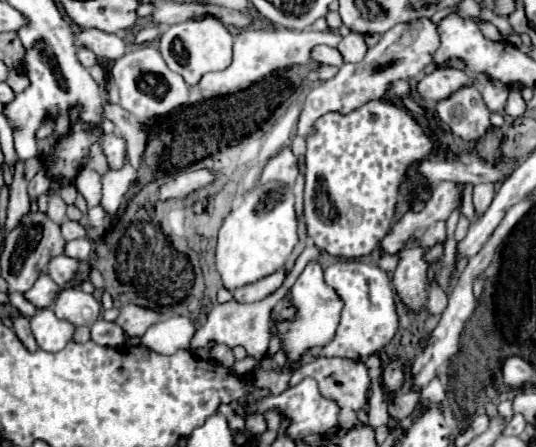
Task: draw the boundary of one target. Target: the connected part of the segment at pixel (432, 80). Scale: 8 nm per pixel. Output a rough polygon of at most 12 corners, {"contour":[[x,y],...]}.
{"contour":[[434,69],[416,93],[422,101],[442,101],[474,79],[458,69]]}

